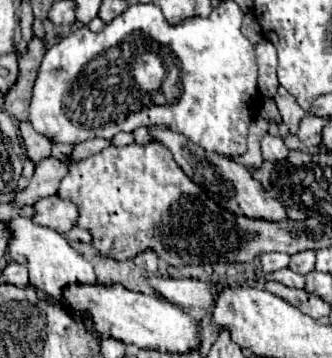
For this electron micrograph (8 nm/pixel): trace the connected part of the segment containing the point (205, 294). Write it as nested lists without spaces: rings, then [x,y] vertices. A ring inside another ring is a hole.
[[[148,278],[148,282],[168,302],[182,308],[210,308],[214,302],[210,284],[196,278]]]

